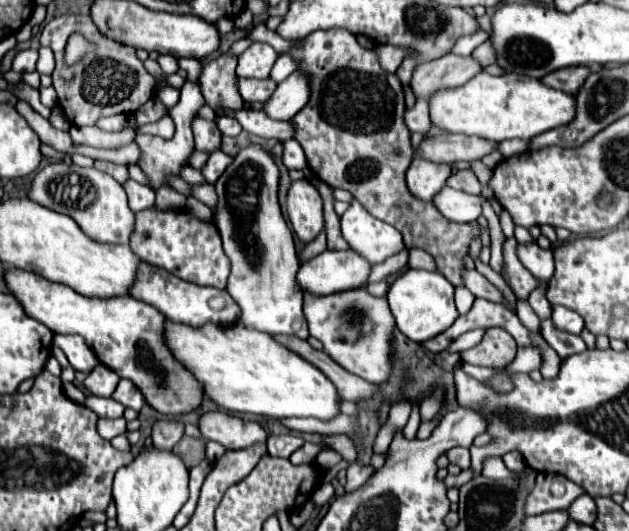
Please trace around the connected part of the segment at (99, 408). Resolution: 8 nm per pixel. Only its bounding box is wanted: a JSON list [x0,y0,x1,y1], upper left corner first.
[85,396,123,418]

